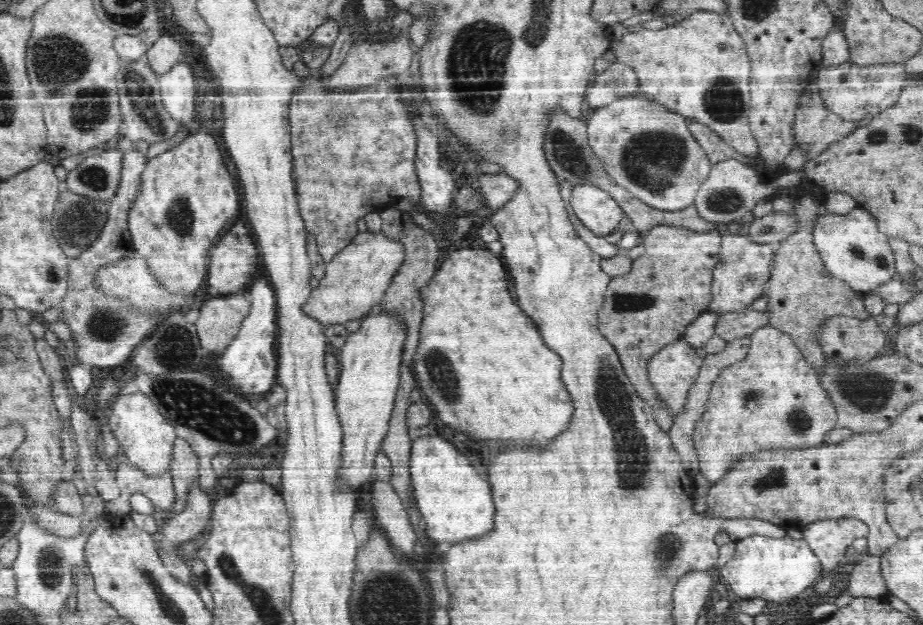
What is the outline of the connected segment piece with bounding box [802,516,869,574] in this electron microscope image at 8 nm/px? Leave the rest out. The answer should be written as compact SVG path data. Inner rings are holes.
M845 516L840 519L822 520L807 524L802 528L802 533L804 540L820 560L825 574L829 574L839 570L841 565L848 561L845 559L847 548L854 543L854 540L866 537L869 533L869 526L861 519Z

